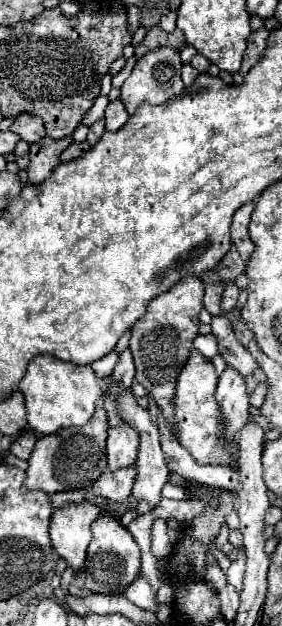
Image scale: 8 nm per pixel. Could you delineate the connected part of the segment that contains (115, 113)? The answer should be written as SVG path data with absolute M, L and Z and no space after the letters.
M119 98L109 102L109 106L105 110L105 128L107 130L119 130L127 120L129 120L129 114L127 114L123 102Z

